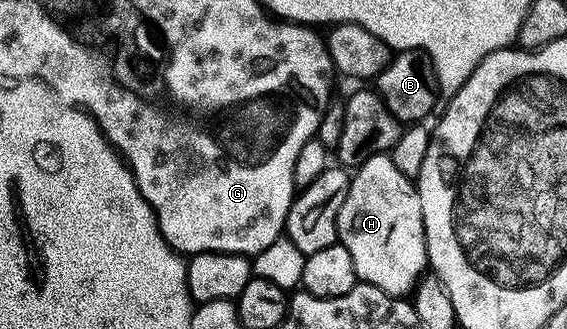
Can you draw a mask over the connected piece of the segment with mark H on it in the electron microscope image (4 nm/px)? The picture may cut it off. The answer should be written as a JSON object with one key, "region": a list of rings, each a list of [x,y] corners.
{"region":[[[371,155],[354,170],[349,187],[349,199],[341,207],[339,216],[339,244],[353,255],[353,267],[360,282],[385,291],[391,297],[400,299],[414,294],[421,278],[428,272],[427,232],[425,215],[421,207],[421,195],[414,180],[397,171],[389,155]]]}

